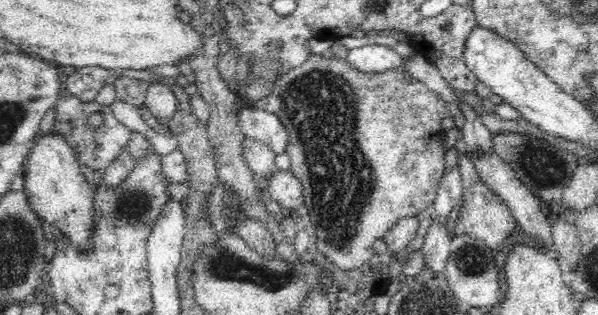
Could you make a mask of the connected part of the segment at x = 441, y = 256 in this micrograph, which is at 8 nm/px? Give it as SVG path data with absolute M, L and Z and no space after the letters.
M431 211L431 225L426 231L422 245L422 254L425 256L424 265L435 274L445 274L449 256L451 237L445 228L436 219L436 214Z

